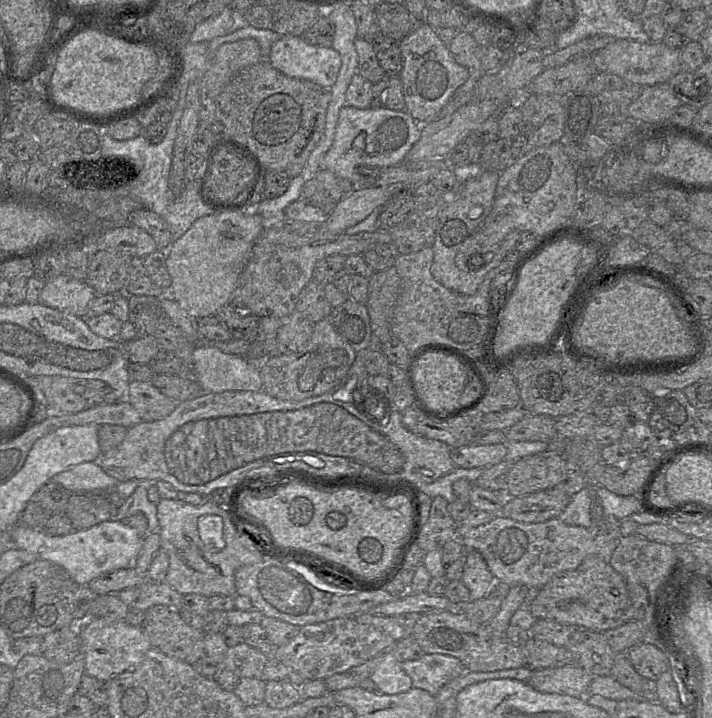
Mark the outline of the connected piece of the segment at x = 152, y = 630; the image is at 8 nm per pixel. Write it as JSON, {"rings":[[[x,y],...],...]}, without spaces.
{"rings":[[[155,605],[145,611],[142,628],[152,648],[191,665],[205,655],[204,633],[185,623],[179,611]]]}

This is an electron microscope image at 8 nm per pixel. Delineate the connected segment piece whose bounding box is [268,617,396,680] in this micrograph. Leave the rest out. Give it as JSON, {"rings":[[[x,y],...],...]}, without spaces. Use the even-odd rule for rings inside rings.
{"rings":[[[342,617],[300,627],[298,634],[289,643],[276,647],[272,655],[268,656],[292,668],[305,680],[325,680],[392,649],[395,642],[383,631],[359,623],[356,617]]]}

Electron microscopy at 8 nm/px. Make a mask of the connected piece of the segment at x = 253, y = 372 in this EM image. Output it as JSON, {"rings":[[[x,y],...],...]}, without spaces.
{"rings":[[[208,345],[194,346],[192,374],[202,392],[262,390],[258,363]]]}

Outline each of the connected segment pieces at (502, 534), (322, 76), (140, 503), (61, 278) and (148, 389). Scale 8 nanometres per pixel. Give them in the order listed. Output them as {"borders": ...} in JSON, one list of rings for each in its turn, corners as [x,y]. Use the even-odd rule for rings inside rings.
{"borders":[[[[497,515],[489,523],[463,529],[459,524],[459,537],[468,550],[478,551],[484,558],[495,581],[505,582],[508,585],[524,584],[530,589],[540,589],[554,575],[576,569],[586,557],[598,556],[609,562],[610,558],[621,541],[620,521],[613,516],[606,516],[596,527],[571,526],[554,518],[542,523],[523,523],[504,515]]],[[[281,36],[271,46],[268,61],[286,76],[325,88],[334,85],[341,67],[336,50],[308,44],[300,36]]],[[[140,483],[135,491],[120,503],[113,519],[121,520],[136,513],[143,513],[148,520],[148,533],[156,532],[159,529],[156,504],[148,499],[147,483]]],[[[61,273],[46,282],[39,304],[87,318],[89,304],[95,296],[95,291],[85,281]]],[[[131,380],[126,388],[126,399],[139,412],[142,421],[163,419],[176,408],[177,402],[157,389],[151,382]]]]}

